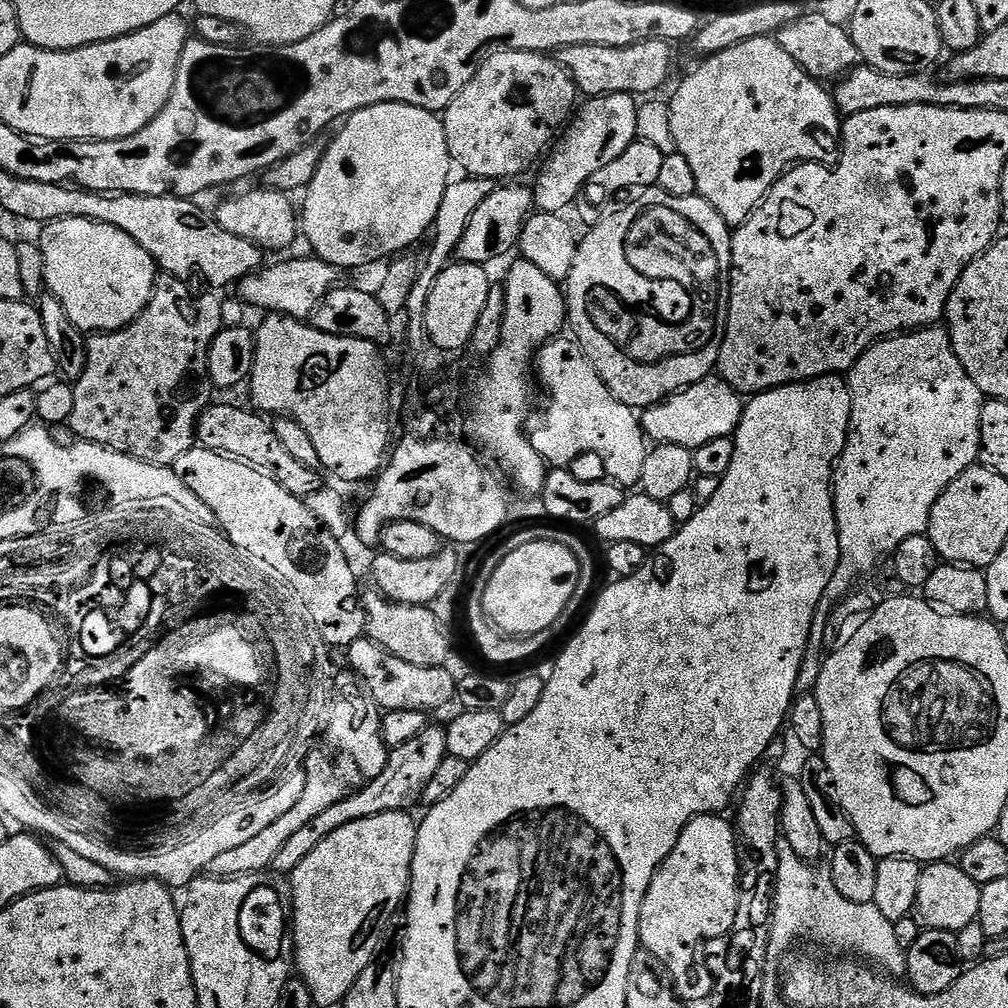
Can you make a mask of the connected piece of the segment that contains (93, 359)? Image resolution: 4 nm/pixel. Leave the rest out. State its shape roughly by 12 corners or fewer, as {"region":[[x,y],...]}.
{"region":[[157,283],[87,337],[67,422],[159,468],[197,443],[222,300]]}

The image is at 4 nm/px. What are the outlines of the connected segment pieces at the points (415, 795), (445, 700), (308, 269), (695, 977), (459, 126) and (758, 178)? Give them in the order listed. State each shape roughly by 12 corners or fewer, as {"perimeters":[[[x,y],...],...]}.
{"perimeters":[[[429,726],[391,749],[378,778],[291,835],[271,871],[290,874],[323,839],[362,818],[419,805],[447,755]],[[371,638],[347,667],[385,713],[456,700],[447,667],[413,666]],[[319,258],[239,281],[245,305],[304,322],[338,284]],[[695,816],[654,874],[643,951],[677,996],[704,1002],[696,965],[742,900],[735,827]],[[493,51],[442,113],[468,176],[508,182],[578,104],[551,55]],[[775,39],[711,53],[670,96],[697,193],[739,226],[842,113]]]}

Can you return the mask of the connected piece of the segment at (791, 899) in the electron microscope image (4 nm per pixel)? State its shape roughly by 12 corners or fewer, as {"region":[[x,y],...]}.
{"region":[[776,842],[769,957],[813,940],[907,973],[893,921]]}

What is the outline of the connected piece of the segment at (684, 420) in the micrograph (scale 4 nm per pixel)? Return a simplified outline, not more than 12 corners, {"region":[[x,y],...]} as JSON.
{"region":[[719,375],[643,409],[645,437],[695,450],[732,436],[745,401]]}

